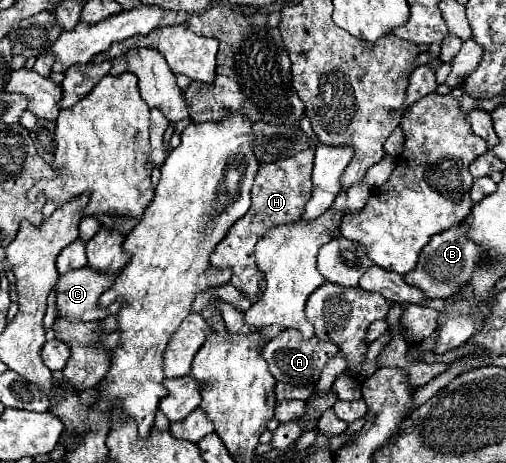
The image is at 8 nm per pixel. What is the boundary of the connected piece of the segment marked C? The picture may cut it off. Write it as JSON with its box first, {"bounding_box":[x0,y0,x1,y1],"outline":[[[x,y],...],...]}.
{"bounding_box":[57,267,121,321],"outline":[[[81,267],[59,277],[57,283],[57,317],[79,321],[101,321],[121,309],[121,299],[109,307],[99,305],[99,297],[113,285],[117,275],[109,277],[97,269]]]}

